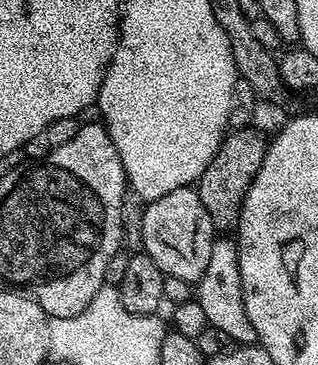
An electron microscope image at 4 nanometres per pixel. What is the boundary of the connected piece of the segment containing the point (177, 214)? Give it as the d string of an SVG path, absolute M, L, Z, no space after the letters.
M192 187L171 191L145 206L141 246L167 277L199 281L210 263L210 247L214 230L210 215L206 213L197 190Z

